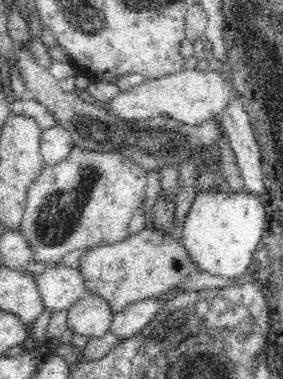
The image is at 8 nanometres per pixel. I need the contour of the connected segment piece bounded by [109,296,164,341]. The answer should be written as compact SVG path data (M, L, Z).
M154 296L128 305L124 312L113 314L109 332L122 341L136 336L140 330L150 324L163 304L158 296Z

